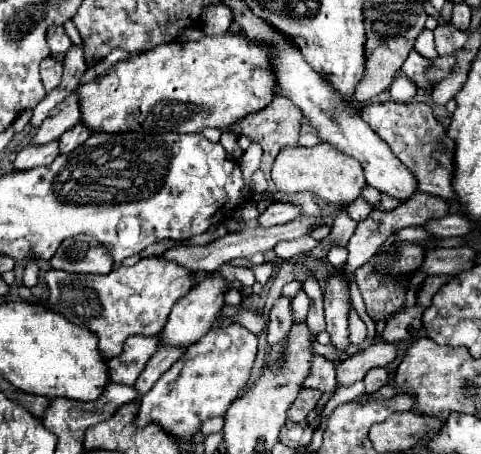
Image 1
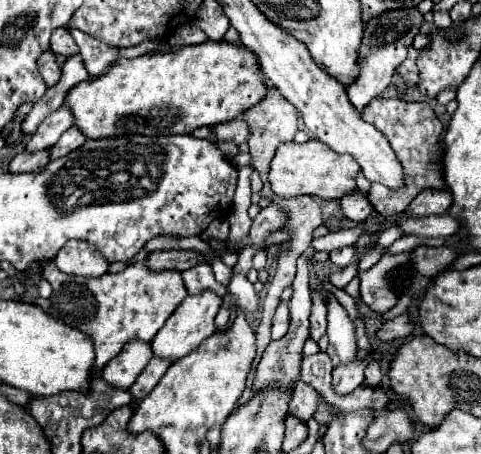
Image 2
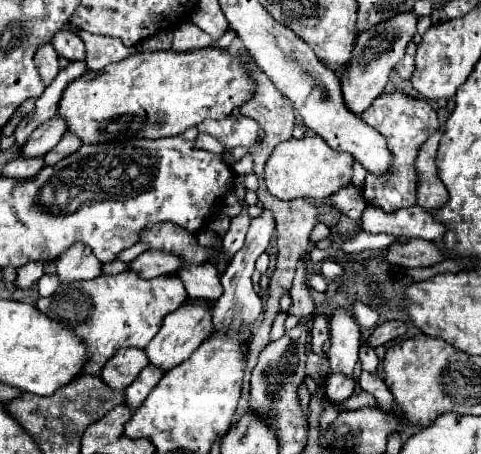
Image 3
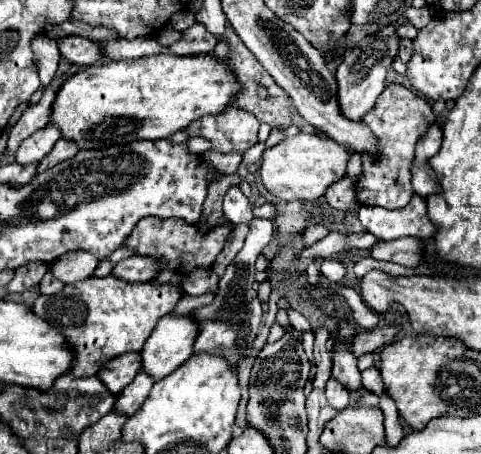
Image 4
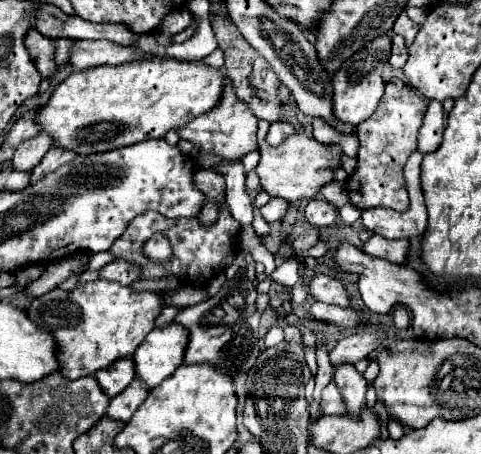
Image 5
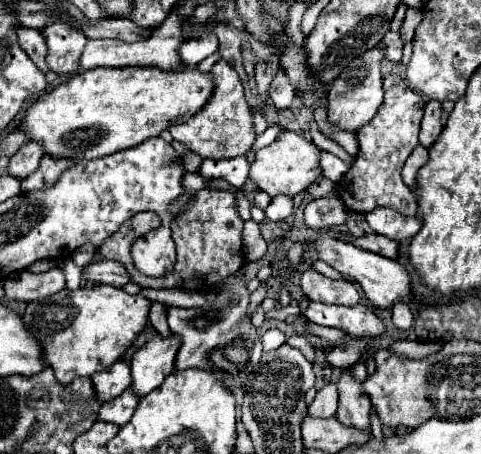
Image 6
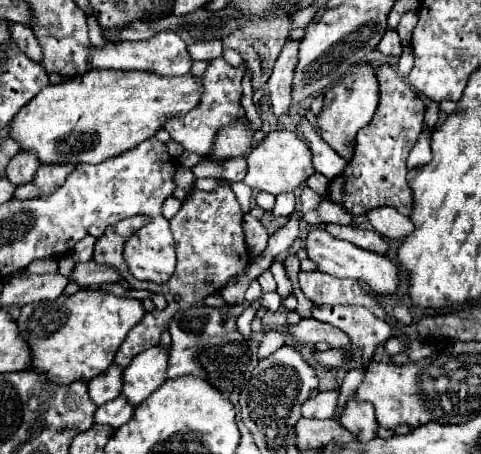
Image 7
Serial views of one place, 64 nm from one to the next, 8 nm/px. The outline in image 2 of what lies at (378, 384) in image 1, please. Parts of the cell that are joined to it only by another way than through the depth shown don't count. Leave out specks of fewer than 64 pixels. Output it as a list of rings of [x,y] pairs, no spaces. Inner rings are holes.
[[[376,360],[368,362],[368,366],[366,366],[366,378],[368,378],[368,382],[372,386],[376,386],[376,384],[382,382],[382,370],[380,370],[380,366],[378,366]]]

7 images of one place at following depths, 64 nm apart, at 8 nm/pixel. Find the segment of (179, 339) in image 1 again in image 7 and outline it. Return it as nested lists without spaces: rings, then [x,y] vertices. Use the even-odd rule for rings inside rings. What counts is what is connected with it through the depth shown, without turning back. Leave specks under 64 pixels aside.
[[[160,346],[140,352],[140,356],[136,356],[136,360],[132,360],[132,364],[124,370],[124,386],[120,396],[126,398],[130,406],[140,406],[168,378],[166,362],[168,354]]]

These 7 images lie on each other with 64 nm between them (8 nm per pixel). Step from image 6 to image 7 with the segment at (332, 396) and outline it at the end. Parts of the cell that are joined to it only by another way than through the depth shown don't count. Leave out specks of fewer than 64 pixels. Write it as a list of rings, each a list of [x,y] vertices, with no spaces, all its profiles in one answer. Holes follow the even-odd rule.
[[[318,392],[314,398],[308,398],[302,404],[302,416],[304,418],[316,418],[316,420],[326,420],[334,416],[336,408],[336,396],[338,392]]]

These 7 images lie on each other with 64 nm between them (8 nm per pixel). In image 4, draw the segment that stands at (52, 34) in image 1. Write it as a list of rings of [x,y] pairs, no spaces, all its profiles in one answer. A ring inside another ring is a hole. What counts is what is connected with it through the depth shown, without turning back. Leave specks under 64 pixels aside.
[[[68,36],[68,38],[60,38],[60,54],[66,56],[72,64],[86,68],[98,62],[106,62],[106,56],[102,52],[102,44],[92,42],[88,38],[80,38],[80,36]]]

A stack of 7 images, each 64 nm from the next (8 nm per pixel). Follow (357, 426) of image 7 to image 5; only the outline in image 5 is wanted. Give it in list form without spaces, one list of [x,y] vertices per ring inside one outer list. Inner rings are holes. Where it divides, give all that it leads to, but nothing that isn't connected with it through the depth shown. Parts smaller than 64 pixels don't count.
[[[340,364],[334,372],[334,382],[342,394],[342,400],[346,404],[346,412],[354,418],[360,416],[362,408],[366,408],[366,388],[368,382],[362,374],[356,372],[352,364]]]

